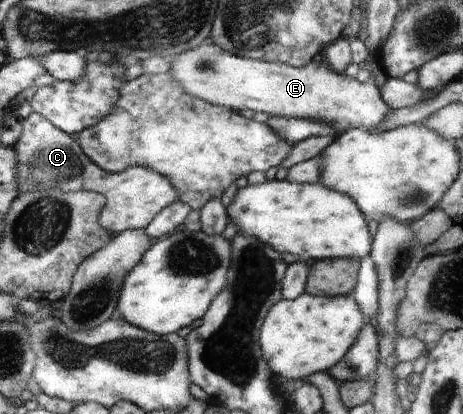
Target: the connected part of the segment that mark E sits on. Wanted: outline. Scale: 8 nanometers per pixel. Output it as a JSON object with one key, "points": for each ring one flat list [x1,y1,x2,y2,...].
{"points":[[203,44,174,56,170,72,187,94,202,102,225,106,238,113,249,108,265,112,269,117,317,120,331,124,338,135,350,128,377,131,391,112,373,80,360,82,345,73,334,72,326,63,311,61,302,67,293,67,285,63,245,60,219,46]]}

